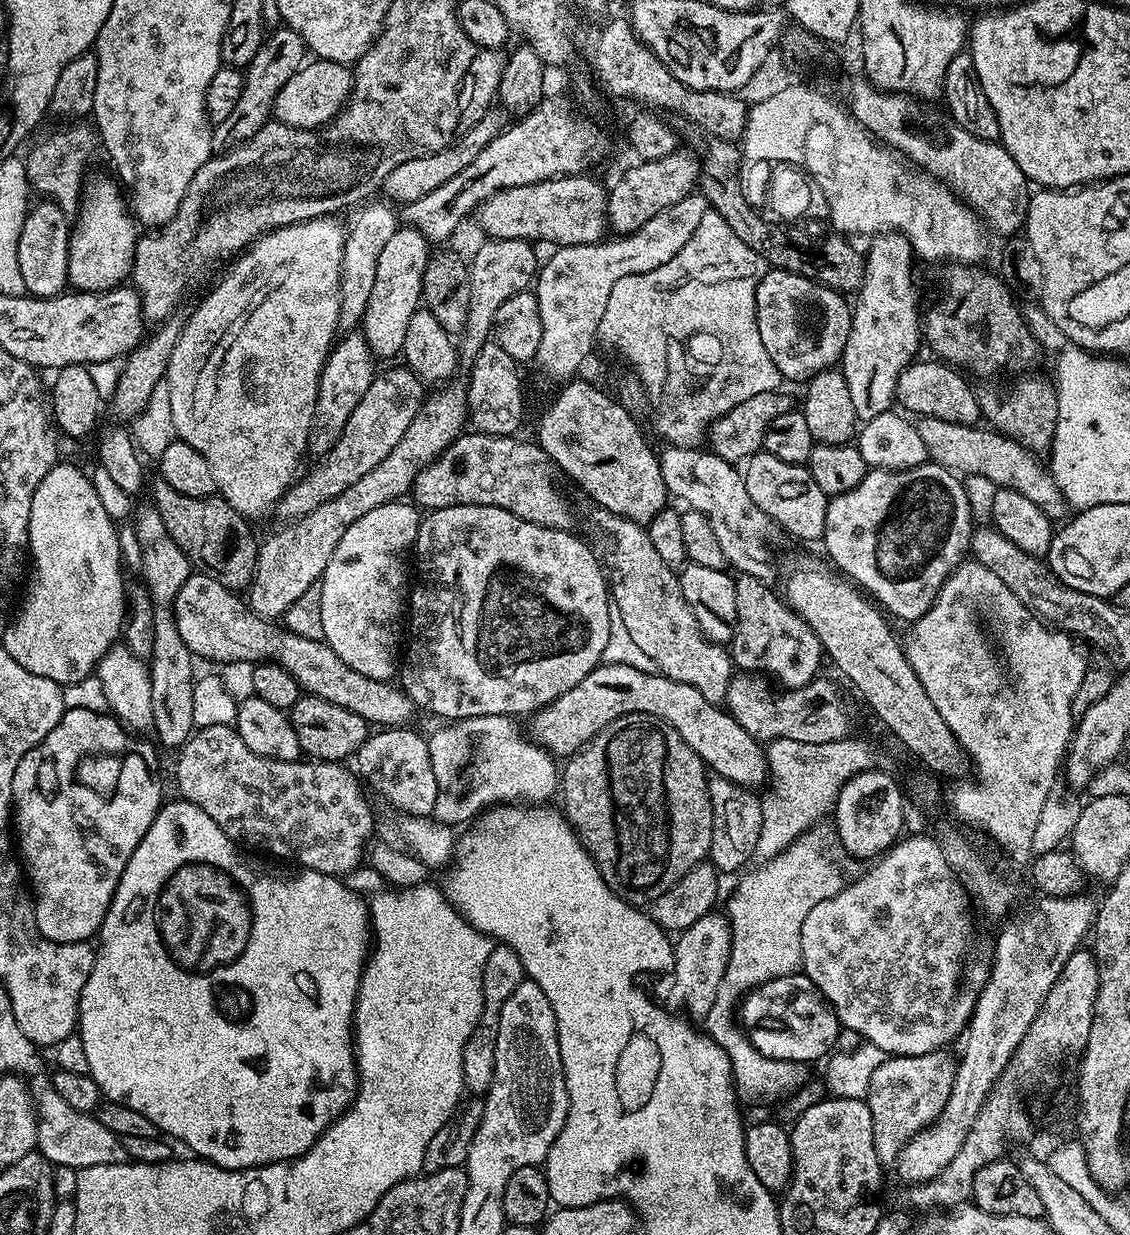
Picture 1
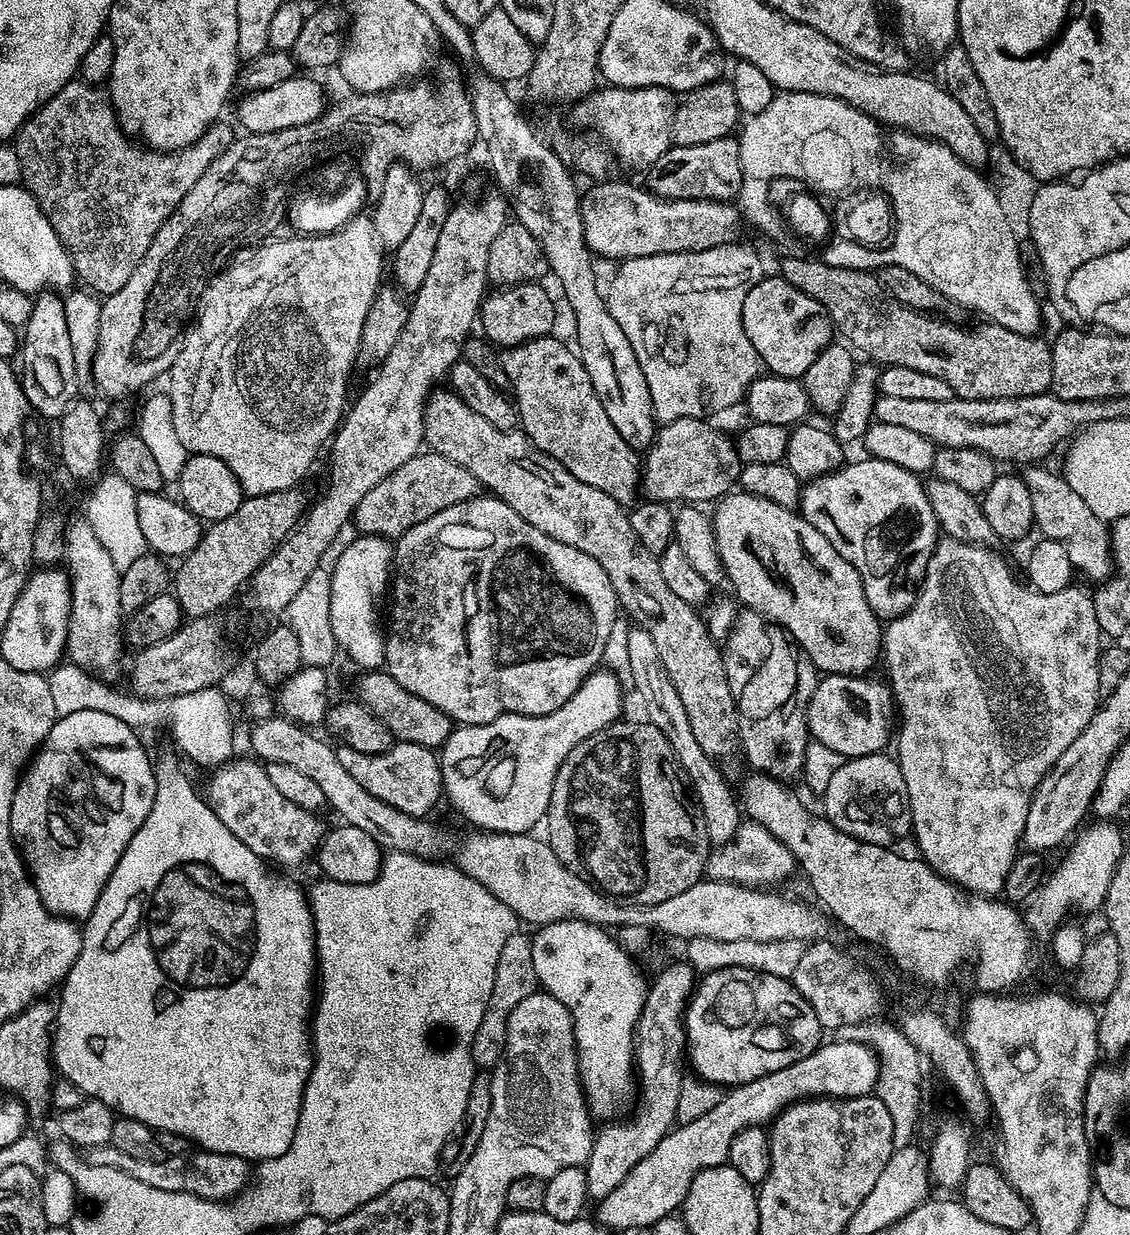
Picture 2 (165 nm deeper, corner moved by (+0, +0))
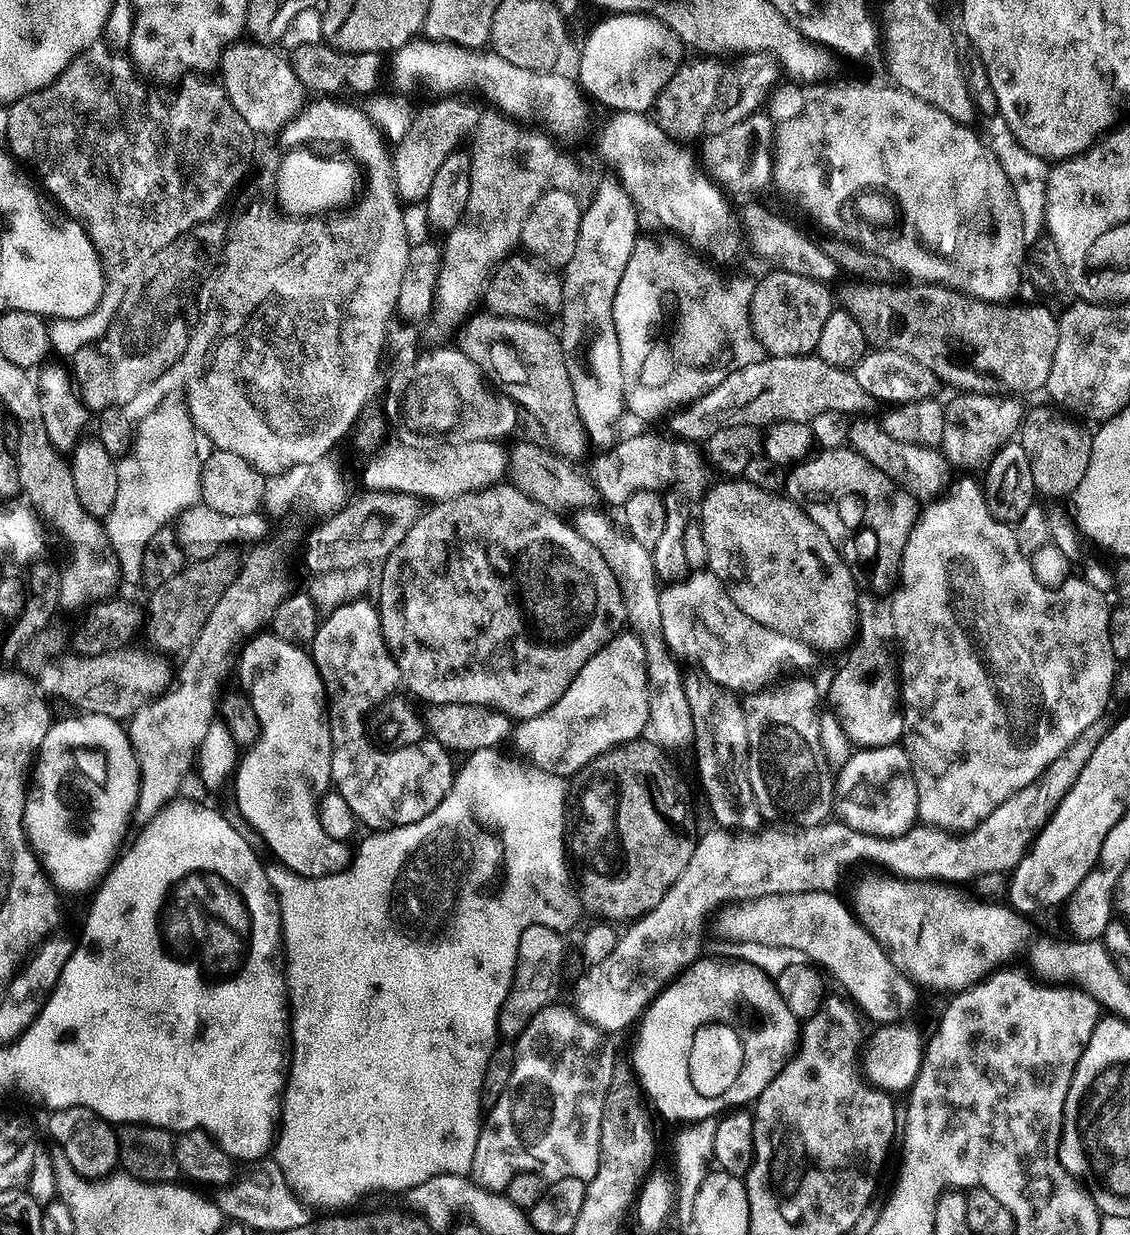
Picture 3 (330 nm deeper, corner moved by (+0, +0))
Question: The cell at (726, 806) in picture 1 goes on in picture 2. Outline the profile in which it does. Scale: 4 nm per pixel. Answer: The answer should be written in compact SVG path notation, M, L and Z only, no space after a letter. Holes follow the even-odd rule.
M635 626L629 627L626 634L626 647L630 654L631 687L636 687L640 700L644 703L647 723L652 724L670 742L680 767L686 773L694 796L700 799L698 811L704 817L708 839L713 845L719 846L731 843L733 836L742 823L742 808L737 797L724 785L724 780L712 764L713 761L698 746L694 738L694 730L690 730L690 718L686 718L686 710L682 706L682 698L678 698L678 690L674 690L674 682L670 682L670 674L666 666L662 666L662 658L658 658L658 646L654 646L654 638L646 634L646 630Z

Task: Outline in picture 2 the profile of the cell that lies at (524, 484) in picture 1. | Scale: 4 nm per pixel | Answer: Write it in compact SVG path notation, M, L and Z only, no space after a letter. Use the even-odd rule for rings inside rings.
M421 450L414 458L410 458L410 462L402 462L402 466L394 470L394 474L382 478L382 482L378 482L374 490L366 493L362 502L358 502L354 513L354 525L356 524L357 528L355 531L365 536L399 538L403 532L410 530L410 526L418 526L418 522L426 522L426 518L434 518L434 514L458 502L473 500L474 497L481 495L481 492L482 487L478 478L474 478L474 474L466 470L466 466L460 466L458 462L450 462L450 458L442 458L442 454L437 452Z

